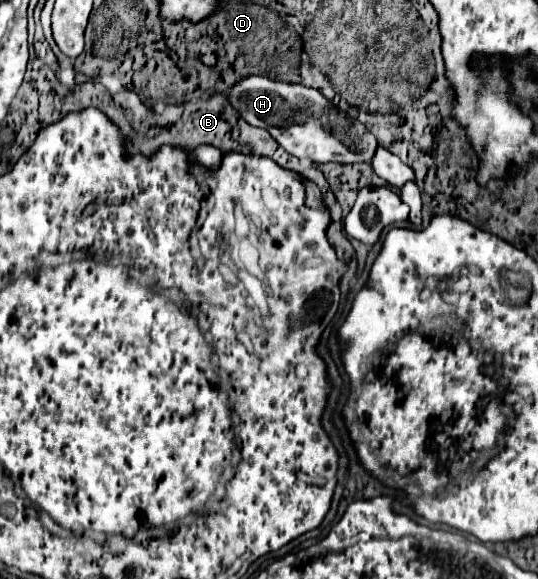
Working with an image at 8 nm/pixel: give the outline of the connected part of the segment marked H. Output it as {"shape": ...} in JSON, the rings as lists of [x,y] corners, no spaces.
{"shape":[[[243,76],[225,92],[231,108],[239,110],[245,122],[267,130],[289,154],[311,162],[371,162],[377,140],[347,112],[333,106],[321,92],[303,84],[271,80],[267,76]]]}

